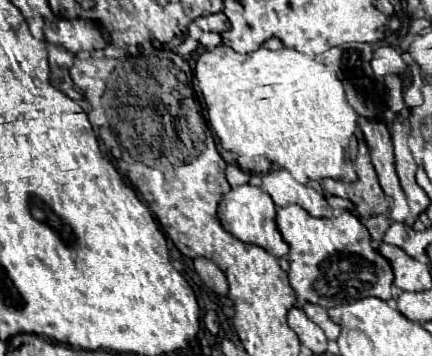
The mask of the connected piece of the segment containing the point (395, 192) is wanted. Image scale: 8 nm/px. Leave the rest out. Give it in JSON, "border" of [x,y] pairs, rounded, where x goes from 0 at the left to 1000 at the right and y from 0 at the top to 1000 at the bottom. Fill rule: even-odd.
{"border":[[[852,334],[838,351],[843,385],[852,396],[856,413],[856,435],[861,435],[861,463],[875,486],[880,520],[889,531],[889,542],[907,559],[907,581],[903,581],[903,615],[907,621],[935,621],[944,604],[944,576],[912,475],[912,430],[907,430],[907,379],[898,368],[898,357],[880,340]]]}

